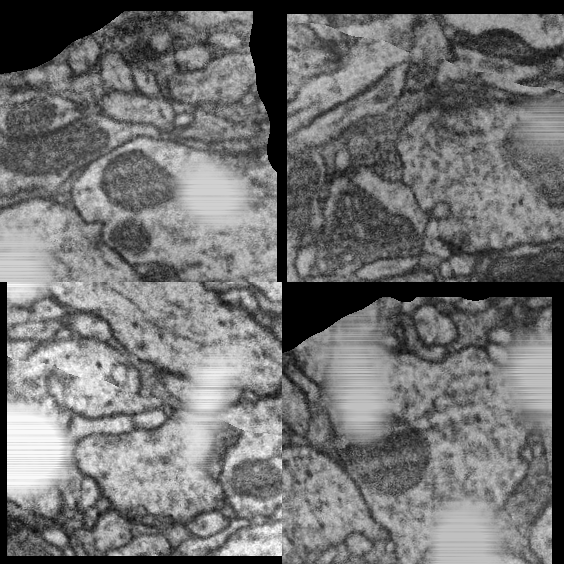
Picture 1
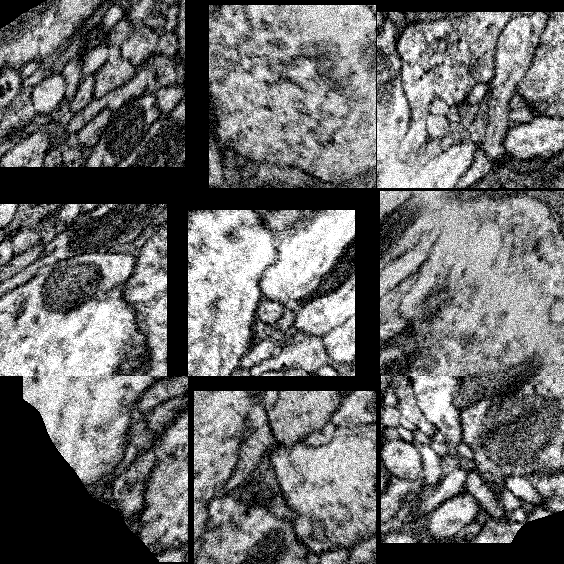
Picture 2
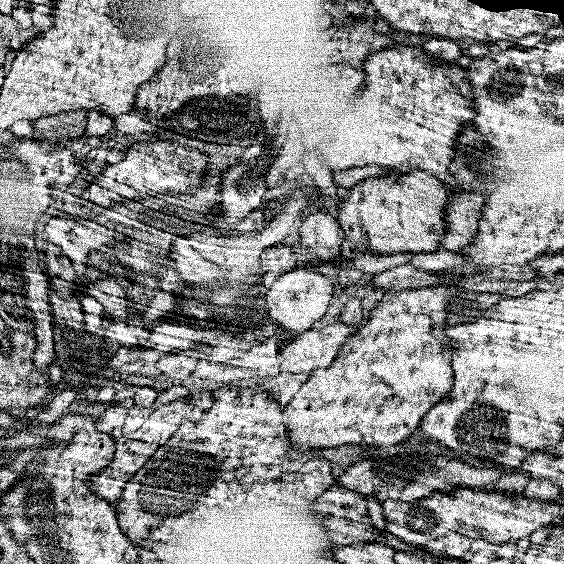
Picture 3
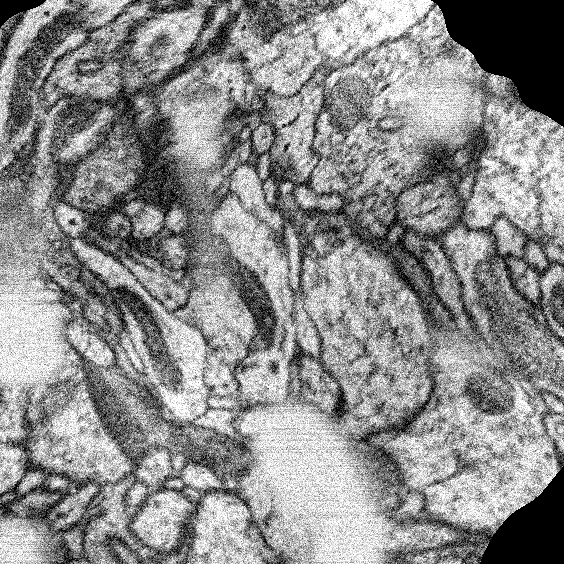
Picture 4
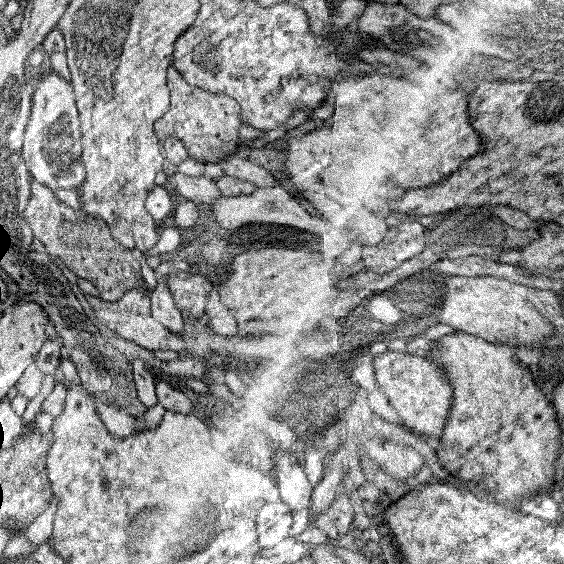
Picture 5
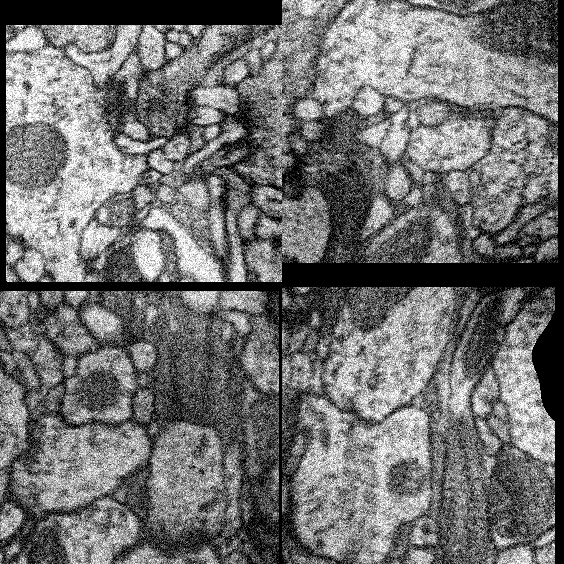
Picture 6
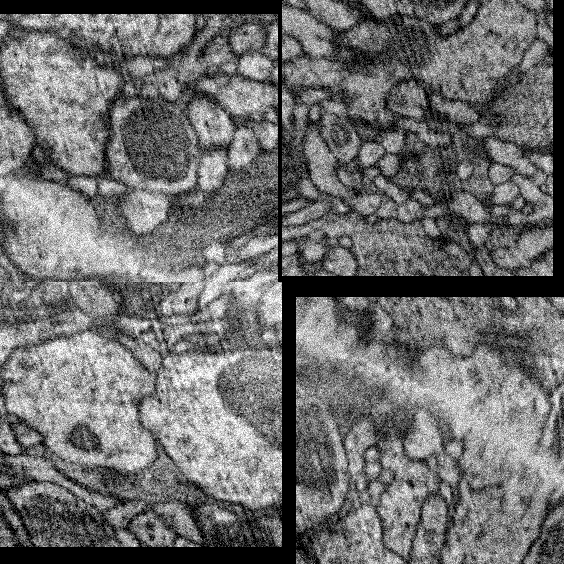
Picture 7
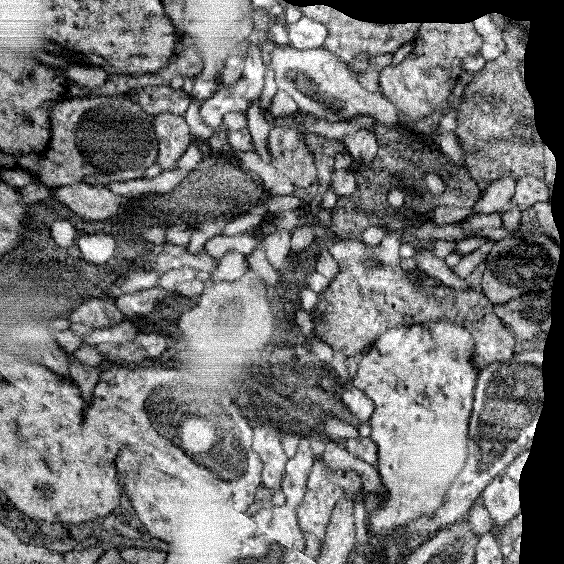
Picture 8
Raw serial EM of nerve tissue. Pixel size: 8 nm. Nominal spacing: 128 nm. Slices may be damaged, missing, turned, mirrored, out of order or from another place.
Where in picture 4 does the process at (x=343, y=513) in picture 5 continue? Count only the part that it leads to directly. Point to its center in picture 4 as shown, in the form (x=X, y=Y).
(x=61, y=516)

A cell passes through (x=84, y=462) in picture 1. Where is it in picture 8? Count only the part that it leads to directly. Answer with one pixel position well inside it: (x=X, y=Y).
(x=9, y=96)

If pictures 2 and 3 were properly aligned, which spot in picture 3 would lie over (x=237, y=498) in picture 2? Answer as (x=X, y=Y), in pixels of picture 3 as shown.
(x=496, y=165)

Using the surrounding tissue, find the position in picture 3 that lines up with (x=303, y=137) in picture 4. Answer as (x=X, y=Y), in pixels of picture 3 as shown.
(x=167, y=435)

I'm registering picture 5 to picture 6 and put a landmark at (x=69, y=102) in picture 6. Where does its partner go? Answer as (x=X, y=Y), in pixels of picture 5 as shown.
(x=109, y=501)

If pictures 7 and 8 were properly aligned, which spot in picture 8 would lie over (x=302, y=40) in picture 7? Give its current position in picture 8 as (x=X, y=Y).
(x=266, y=67)

